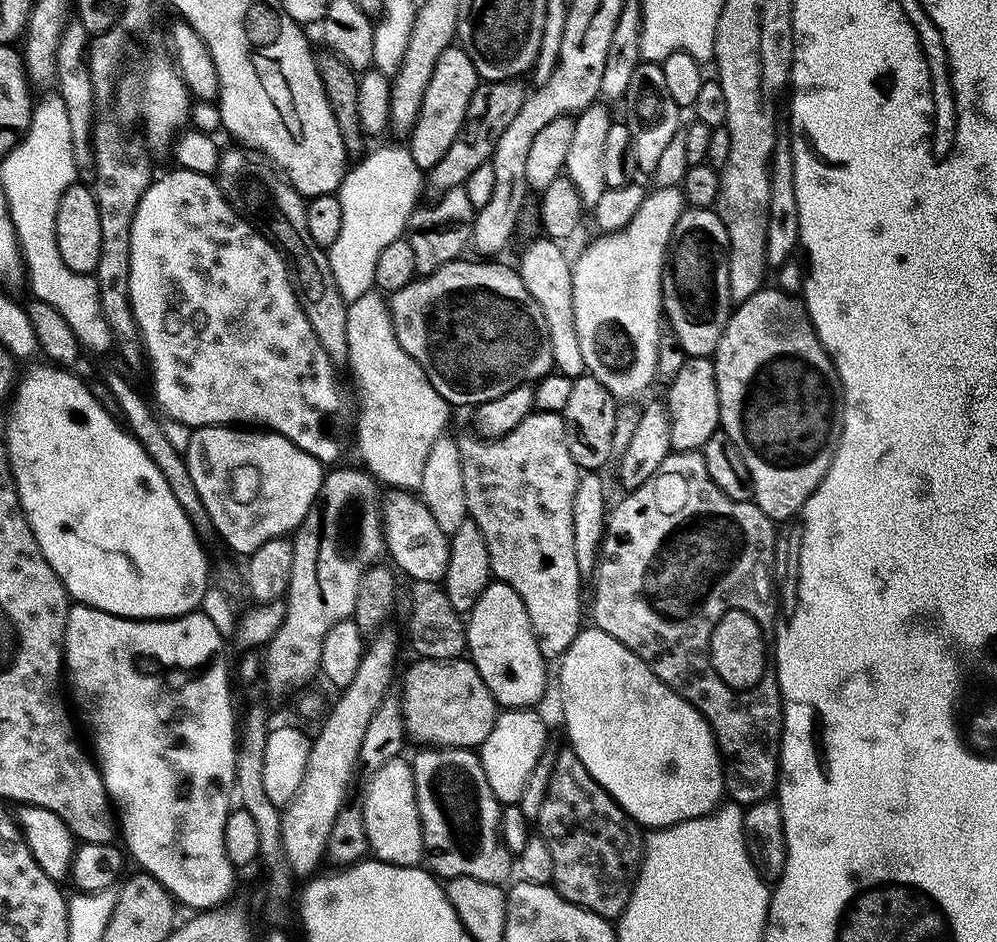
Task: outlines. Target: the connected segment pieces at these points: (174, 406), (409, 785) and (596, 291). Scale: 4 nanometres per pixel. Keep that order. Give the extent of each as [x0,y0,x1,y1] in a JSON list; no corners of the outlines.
[[128,171,344,465],[362,758,426,868],[572,187,685,402]]

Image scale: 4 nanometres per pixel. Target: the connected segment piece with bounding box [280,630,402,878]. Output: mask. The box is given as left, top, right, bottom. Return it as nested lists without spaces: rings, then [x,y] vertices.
[[[380,630],[367,641],[366,651],[358,670],[354,674],[354,682],[350,686],[339,689],[336,701],[328,712],[328,717],[320,724],[316,736],[311,737],[312,749],[310,758],[306,758],[306,770],[302,774],[302,786],[298,786],[298,794],[283,805],[281,818],[281,844],[285,851],[286,862],[297,877],[308,878],[317,871],[320,859],[325,859],[330,842],[330,830],[334,830],[334,822],[340,809],[345,807],[348,787],[352,784],[352,775],[357,775],[358,750],[362,750],[362,738],[366,738],[366,730],[370,730],[370,718],[374,718],[374,710],[389,695],[392,675],[395,674],[396,655],[400,652],[402,636],[396,632]]]

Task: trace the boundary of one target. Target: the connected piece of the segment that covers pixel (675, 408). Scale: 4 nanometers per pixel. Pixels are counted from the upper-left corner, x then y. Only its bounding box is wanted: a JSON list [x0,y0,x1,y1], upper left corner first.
[666,356,720,452]

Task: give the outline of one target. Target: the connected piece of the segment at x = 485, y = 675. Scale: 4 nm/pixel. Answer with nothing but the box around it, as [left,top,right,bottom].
[466,582,548,710]

